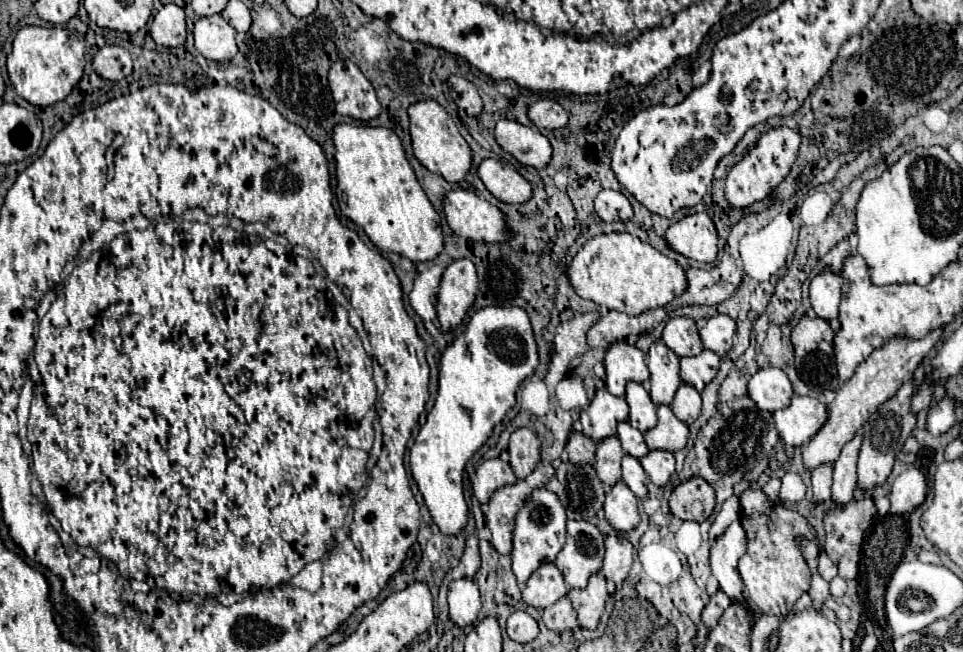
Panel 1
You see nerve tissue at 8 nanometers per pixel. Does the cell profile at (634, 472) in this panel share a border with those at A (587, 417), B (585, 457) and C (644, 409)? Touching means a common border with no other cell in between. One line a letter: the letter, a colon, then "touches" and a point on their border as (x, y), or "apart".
A: apart
B: apart
C: apart

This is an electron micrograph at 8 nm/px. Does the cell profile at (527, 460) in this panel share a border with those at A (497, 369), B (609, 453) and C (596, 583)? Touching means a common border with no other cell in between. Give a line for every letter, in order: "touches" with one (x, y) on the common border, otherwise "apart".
A: apart
B: apart
C: apart

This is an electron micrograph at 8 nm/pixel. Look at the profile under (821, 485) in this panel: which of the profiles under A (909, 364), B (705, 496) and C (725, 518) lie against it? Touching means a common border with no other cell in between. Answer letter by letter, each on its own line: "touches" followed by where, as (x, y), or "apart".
A: touches (821, 464)
B: apart
C: apart

